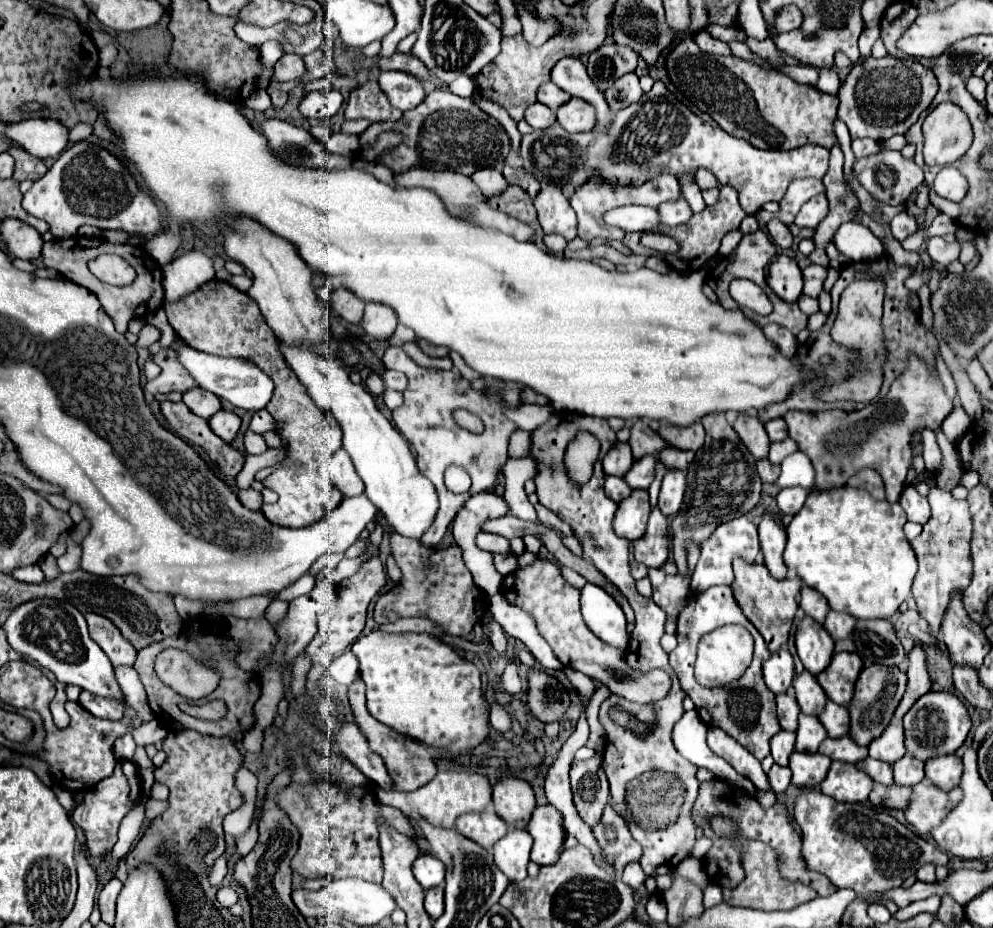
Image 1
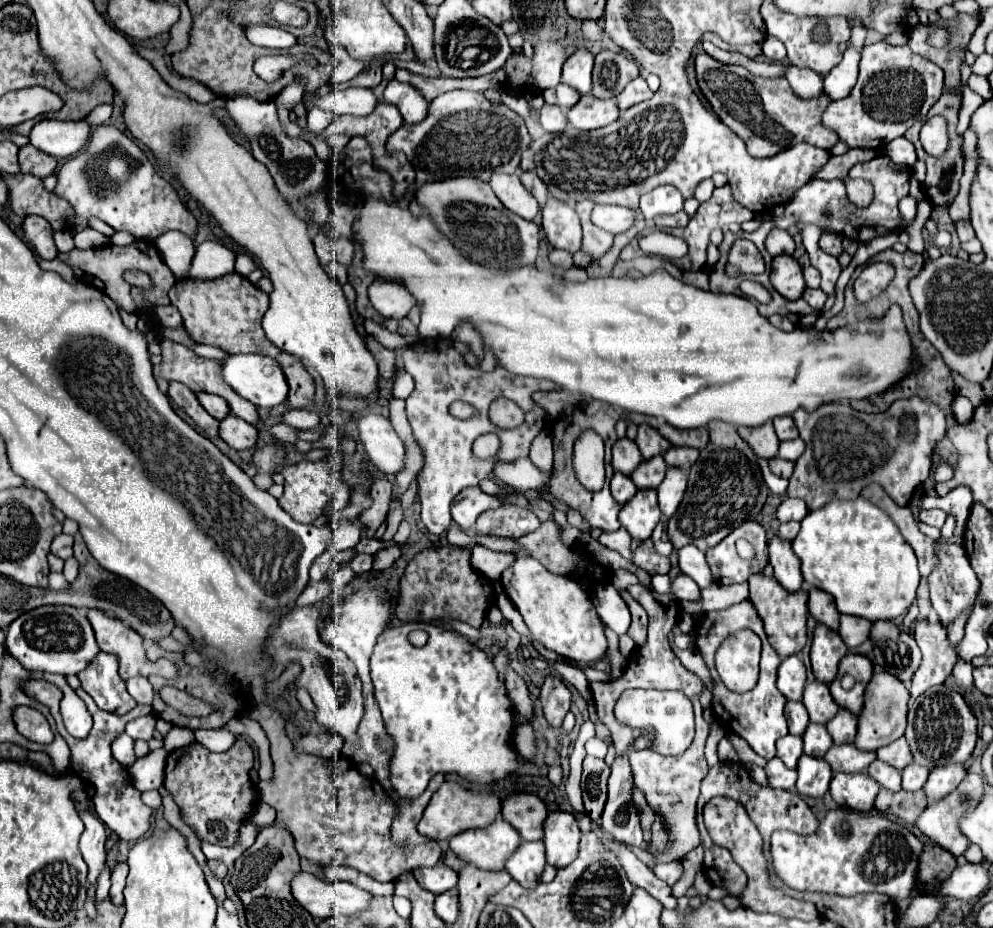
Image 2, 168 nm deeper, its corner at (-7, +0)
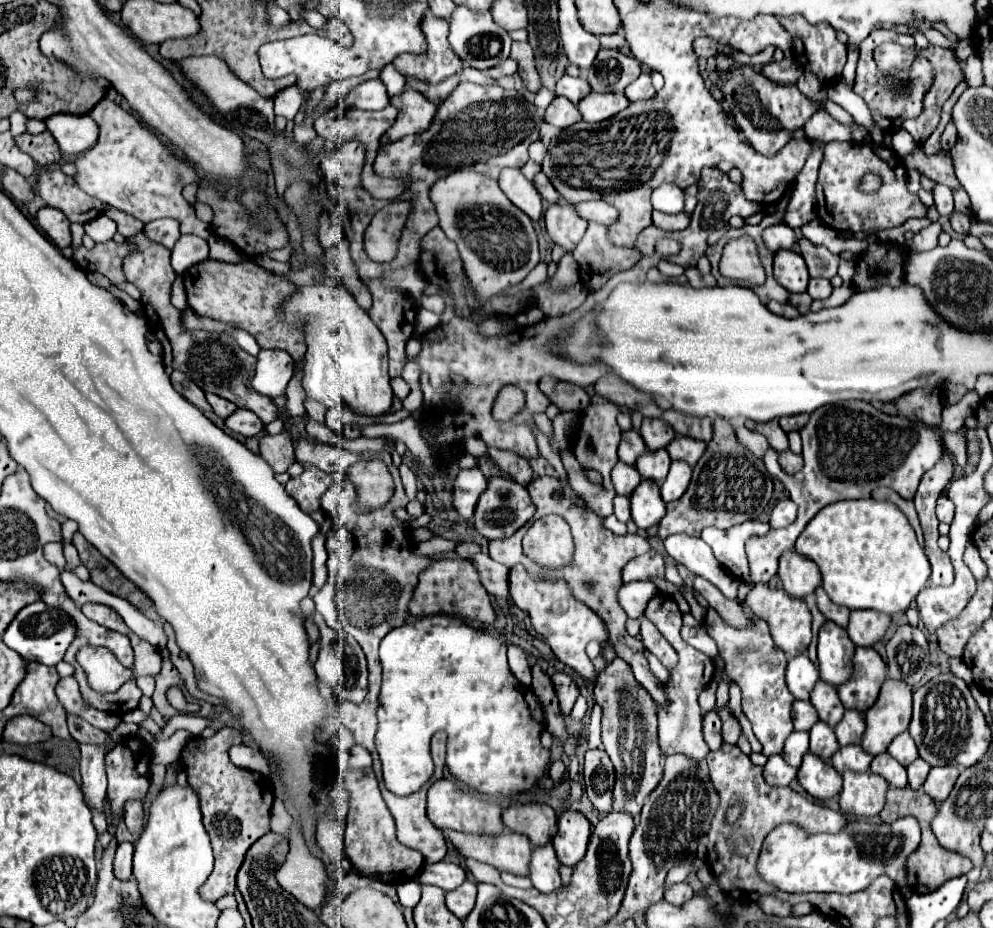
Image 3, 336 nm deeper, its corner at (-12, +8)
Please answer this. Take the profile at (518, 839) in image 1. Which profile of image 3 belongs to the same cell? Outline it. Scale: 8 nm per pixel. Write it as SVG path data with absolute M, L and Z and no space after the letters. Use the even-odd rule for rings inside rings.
M545 844L545 846L535 846L531 850L531 864L529 864L529 880L533 882L533 886L539 892L553 892L561 886L561 878L559 878L559 862L553 850L553 844Z

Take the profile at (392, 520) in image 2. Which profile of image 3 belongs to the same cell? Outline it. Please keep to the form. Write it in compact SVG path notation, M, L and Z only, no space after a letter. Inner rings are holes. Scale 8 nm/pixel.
M401 464L399 472L401 472L401 480L403 480L403 488L405 488L407 498L415 500L417 498L417 476L415 476L415 472L407 464Z

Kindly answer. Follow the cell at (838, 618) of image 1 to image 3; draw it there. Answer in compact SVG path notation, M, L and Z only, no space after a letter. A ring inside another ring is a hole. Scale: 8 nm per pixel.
M853 610L847 626L849 638L857 646L873 646L883 638L885 630L891 624L891 616L877 610Z

